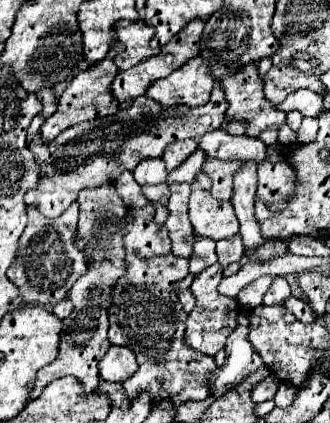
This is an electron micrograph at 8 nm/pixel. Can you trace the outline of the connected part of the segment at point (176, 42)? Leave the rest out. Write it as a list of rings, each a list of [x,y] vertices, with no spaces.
[[[198,18],[198,20],[190,22],[180,34],[176,34],[166,46],[162,46],[162,50],[160,50],[158,56],[148,58],[146,62],[140,62],[138,66],[134,66],[134,68],[130,68],[130,70],[126,70],[126,72],[122,70],[122,72],[114,78],[114,82],[112,82],[112,94],[114,94],[114,98],[116,98],[118,102],[124,102],[124,100],[128,100],[128,98],[134,100],[134,98],[142,96],[142,94],[148,90],[148,86],[150,86],[152,82],[156,82],[156,80],[160,80],[160,78],[166,78],[168,74],[172,74],[174,70],[178,70],[182,64],[186,64],[190,58],[198,56],[202,30],[204,30],[204,20]]]

